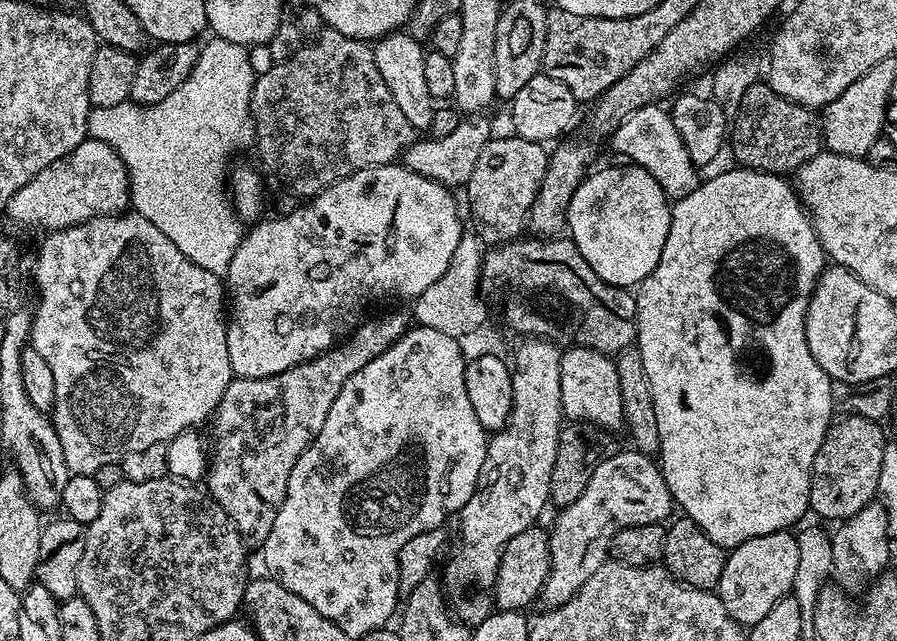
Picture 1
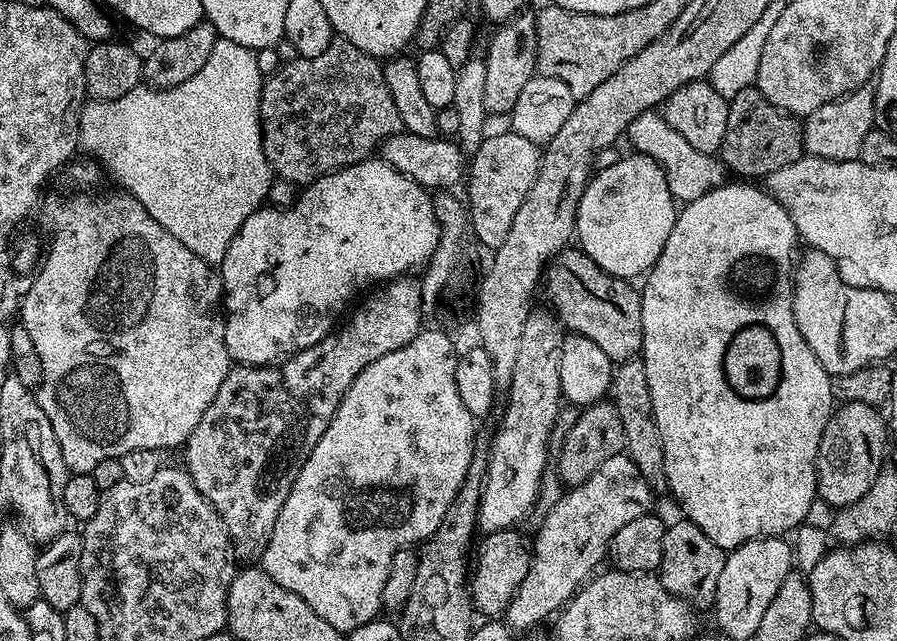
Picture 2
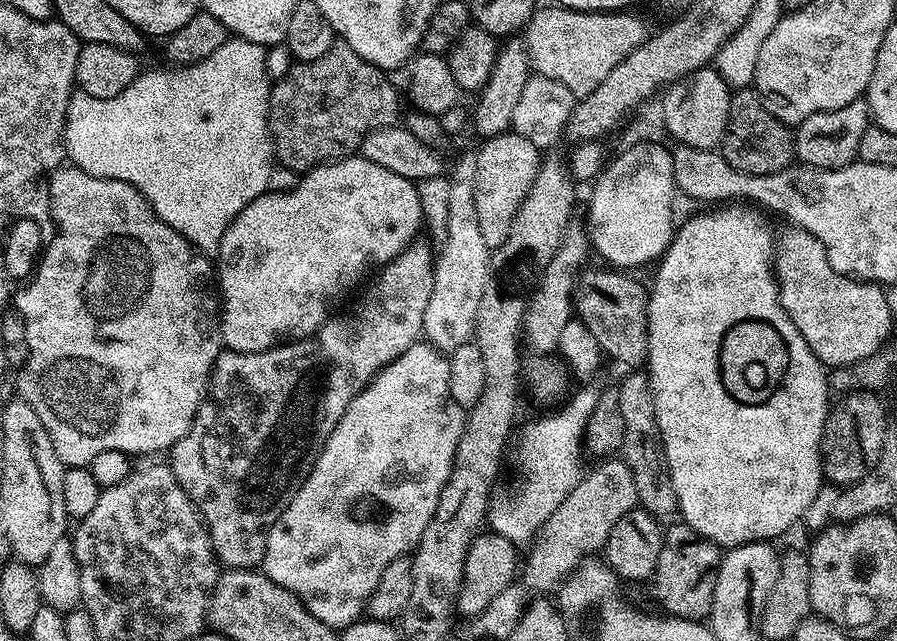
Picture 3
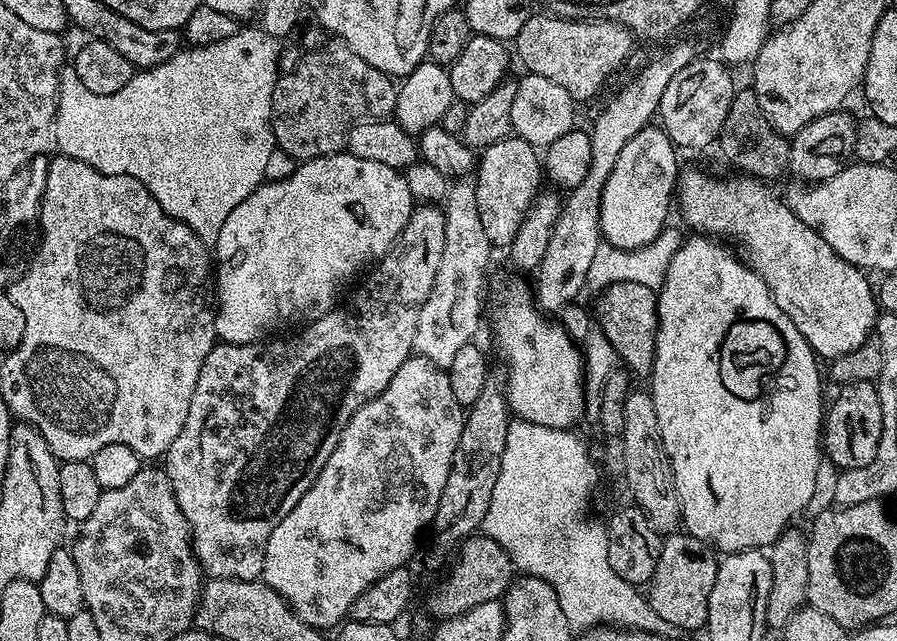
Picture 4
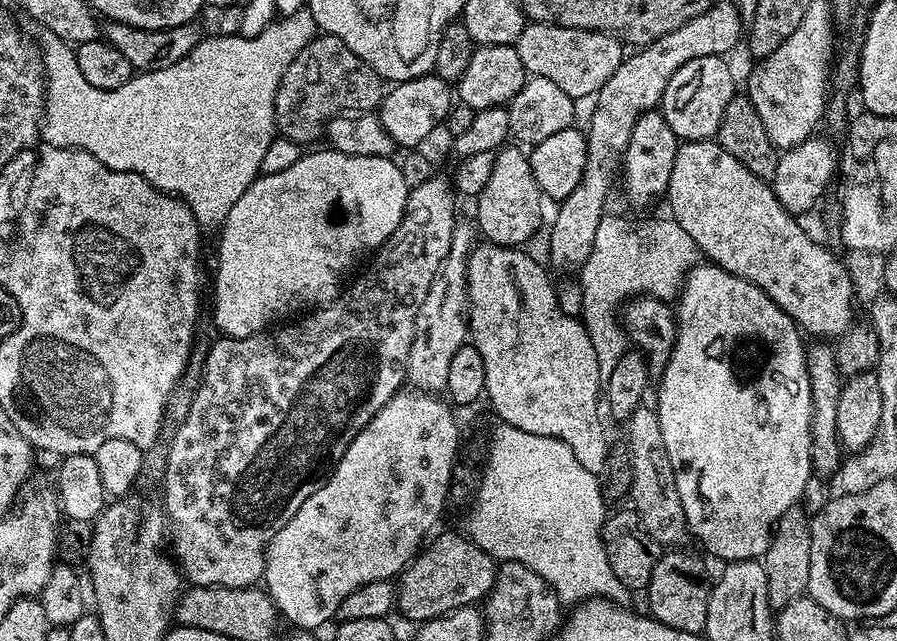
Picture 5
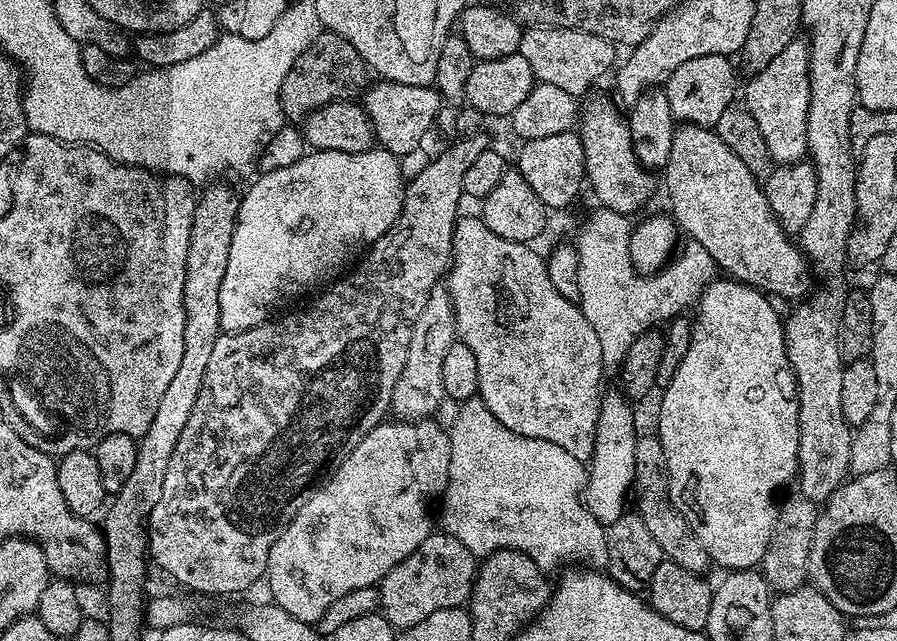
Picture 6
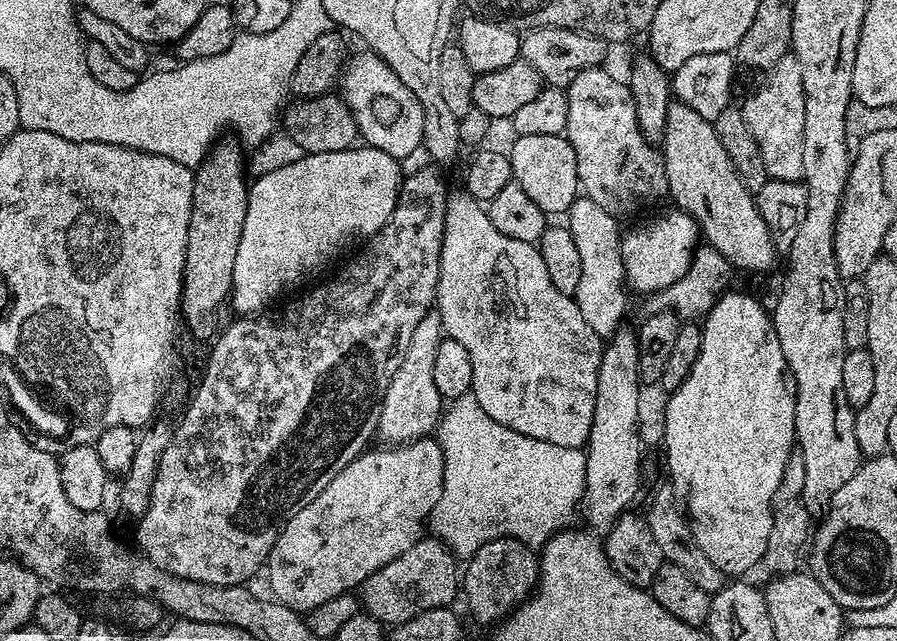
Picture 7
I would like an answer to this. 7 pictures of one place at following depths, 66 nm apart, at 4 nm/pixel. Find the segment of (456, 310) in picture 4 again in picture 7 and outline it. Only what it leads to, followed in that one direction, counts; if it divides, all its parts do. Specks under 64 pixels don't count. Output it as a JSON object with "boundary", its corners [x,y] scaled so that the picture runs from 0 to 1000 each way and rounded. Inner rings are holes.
{"boundary":[[[478,490],[466,502],[462,521],[457,527],[457,540],[448,559],[448,571],[439,583],[439,590],[428,610],[428,622],[424,627],[421,651],[421,680],[425,688],[438,693],[454,693],[456,686],[476,682],[491,660],[493,647],[493,619],[488,602],[484,602],[484,552],[488,552],[488,540],[496,523],[491,505],[489,491]]]}

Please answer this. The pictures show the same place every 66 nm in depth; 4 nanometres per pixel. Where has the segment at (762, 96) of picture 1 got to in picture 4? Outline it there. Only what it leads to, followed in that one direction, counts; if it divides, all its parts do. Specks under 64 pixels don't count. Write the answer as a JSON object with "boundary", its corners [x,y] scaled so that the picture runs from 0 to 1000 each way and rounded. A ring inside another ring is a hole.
{"boundary":[[[829,134],[821,142],[814,159],[814,178],[809,178],[809,190],[803,204],[800,232],[817,256],[822,270],[841,275],[844,281],[861,284],[864,275],[880,267],[878,228],[880,214],[872,211],[849,178],[849,165],[845,165],[845,153],[837,136]]]}

